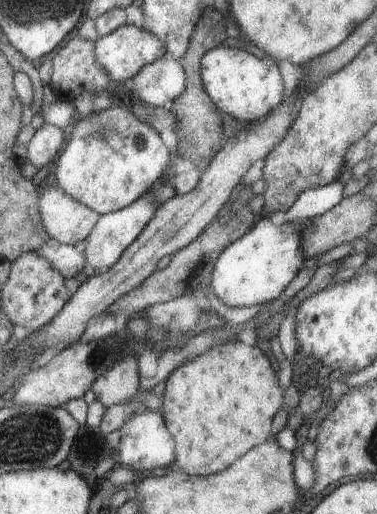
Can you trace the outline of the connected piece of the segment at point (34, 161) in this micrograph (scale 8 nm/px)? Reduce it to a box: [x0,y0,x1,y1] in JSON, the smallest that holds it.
[26,123,66,168]

